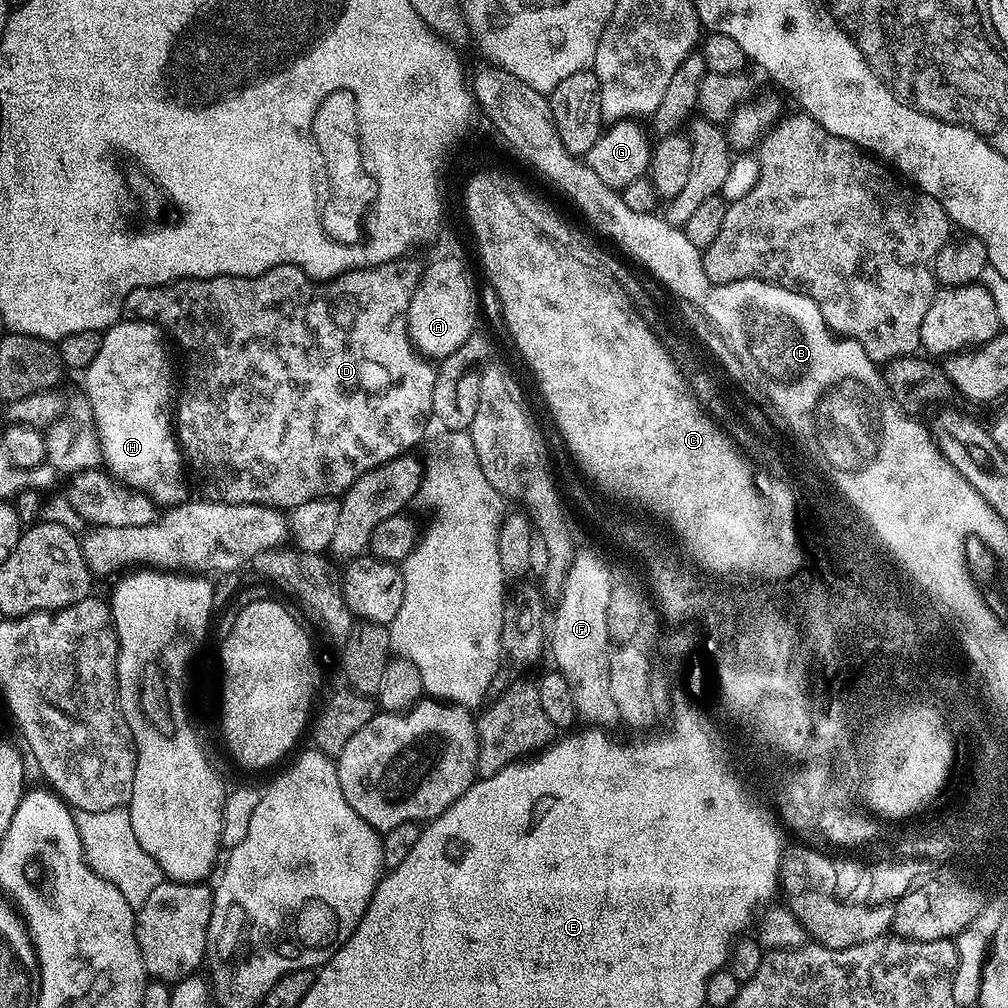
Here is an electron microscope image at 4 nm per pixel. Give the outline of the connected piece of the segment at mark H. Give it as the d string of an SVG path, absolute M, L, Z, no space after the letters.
M143 318L121 319L103 333L102 350L98 350L98 358L94 358L94 362L83 369L82 391L92 407L102 464L108 475L123 487L147 496L157 505L175 506L185 503L189 496L188 488L184 485L186 460L174 427L172 360L168 357L167 343L166 333L159 324Z

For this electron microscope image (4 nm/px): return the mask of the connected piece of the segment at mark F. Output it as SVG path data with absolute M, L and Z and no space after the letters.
M577 551L572 557L572 565L568 567L568 574L564 580L564 587L560 595L560 609L556 617L550 620L550 660L554 663L555 671L564 675L566 682L570 682L570 690L574 694L574 706L577 717L585 720L588 726L606 726L602 724L621 723L618 706L614 706L614 698L610 694L610 641L607 632L607 611L610 605L611 592L614 587L612 572L592 552Z

